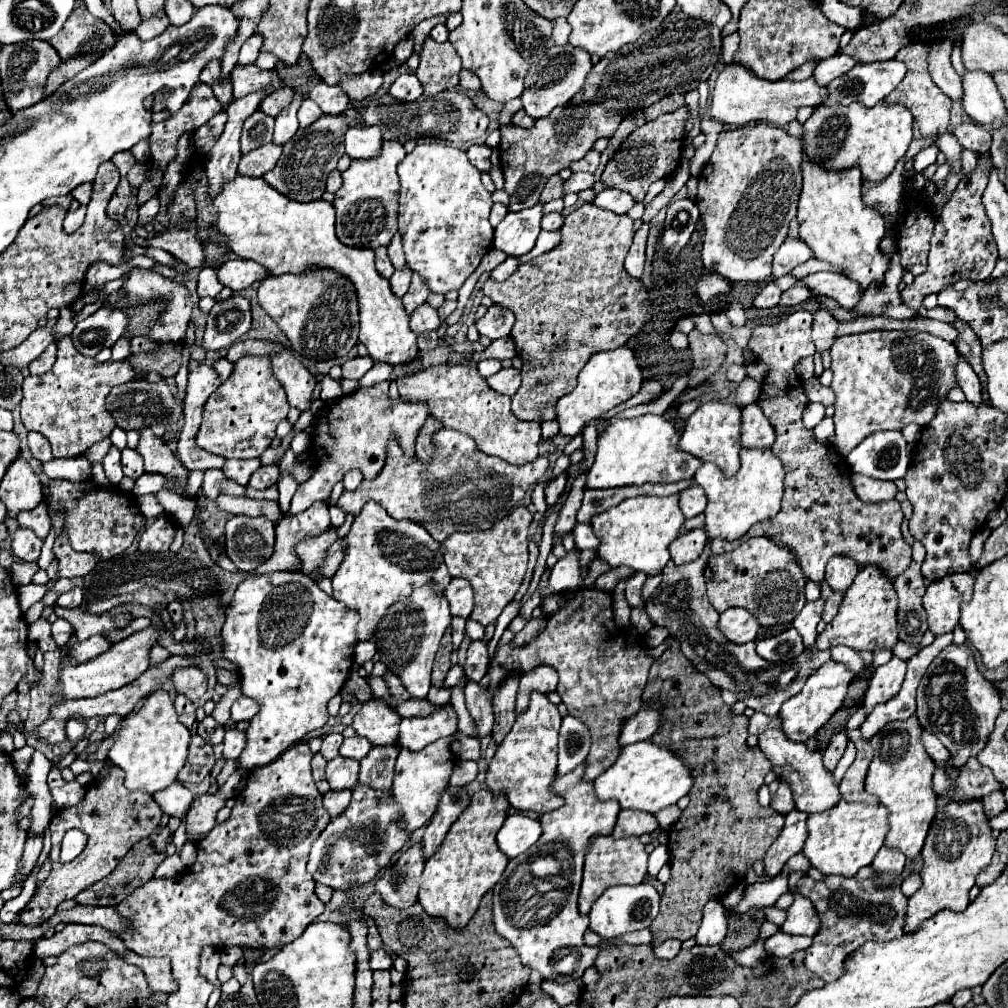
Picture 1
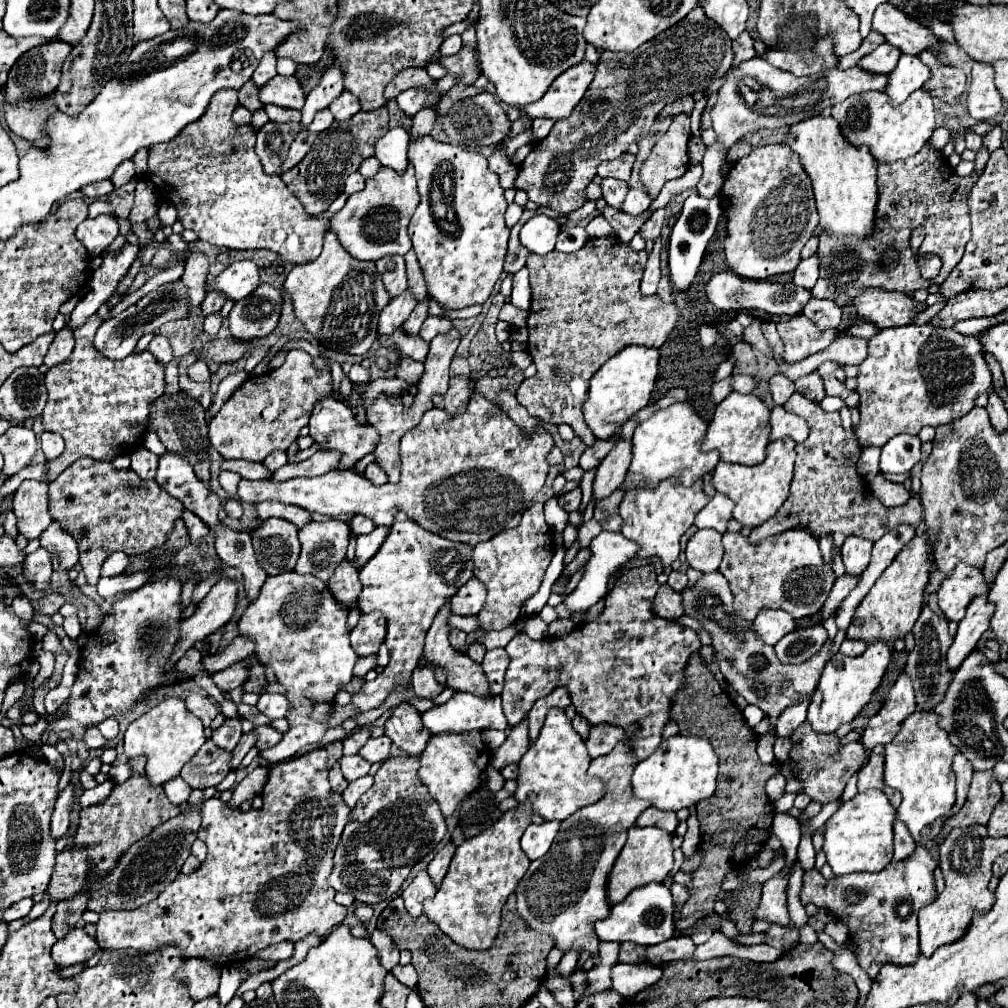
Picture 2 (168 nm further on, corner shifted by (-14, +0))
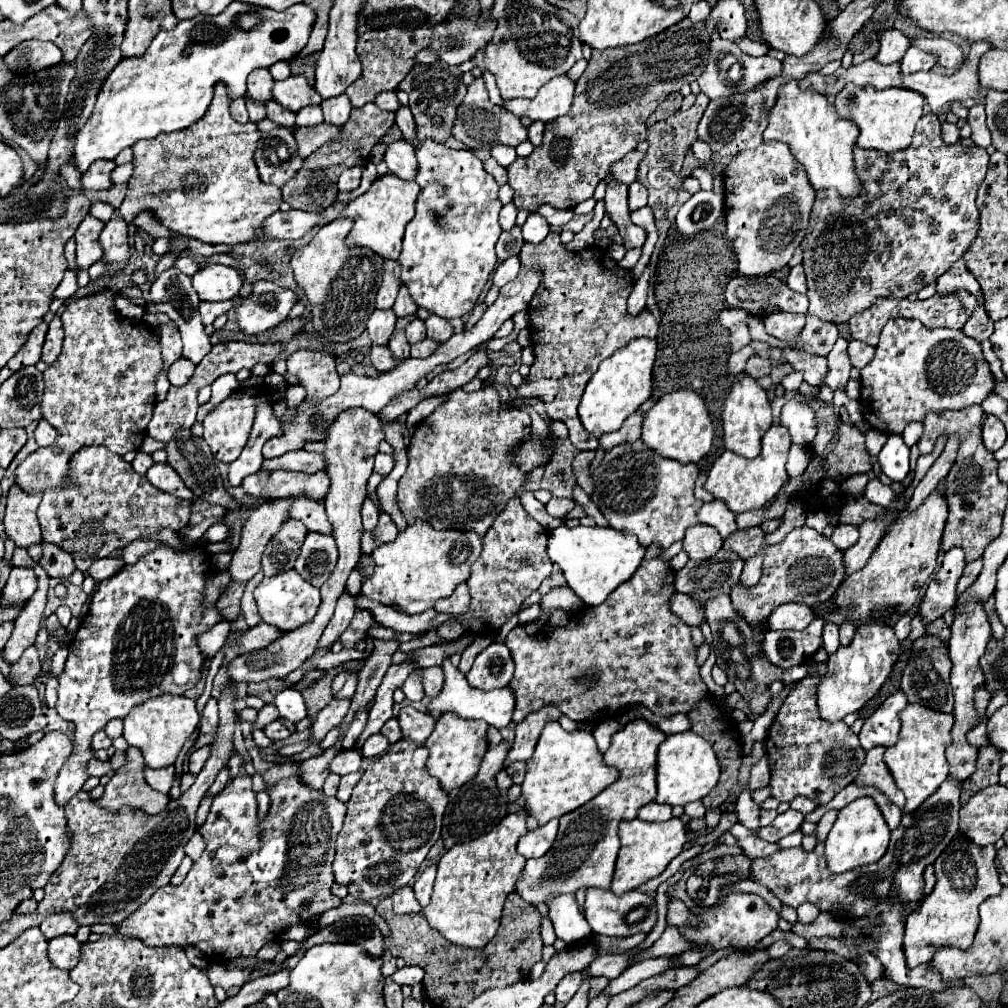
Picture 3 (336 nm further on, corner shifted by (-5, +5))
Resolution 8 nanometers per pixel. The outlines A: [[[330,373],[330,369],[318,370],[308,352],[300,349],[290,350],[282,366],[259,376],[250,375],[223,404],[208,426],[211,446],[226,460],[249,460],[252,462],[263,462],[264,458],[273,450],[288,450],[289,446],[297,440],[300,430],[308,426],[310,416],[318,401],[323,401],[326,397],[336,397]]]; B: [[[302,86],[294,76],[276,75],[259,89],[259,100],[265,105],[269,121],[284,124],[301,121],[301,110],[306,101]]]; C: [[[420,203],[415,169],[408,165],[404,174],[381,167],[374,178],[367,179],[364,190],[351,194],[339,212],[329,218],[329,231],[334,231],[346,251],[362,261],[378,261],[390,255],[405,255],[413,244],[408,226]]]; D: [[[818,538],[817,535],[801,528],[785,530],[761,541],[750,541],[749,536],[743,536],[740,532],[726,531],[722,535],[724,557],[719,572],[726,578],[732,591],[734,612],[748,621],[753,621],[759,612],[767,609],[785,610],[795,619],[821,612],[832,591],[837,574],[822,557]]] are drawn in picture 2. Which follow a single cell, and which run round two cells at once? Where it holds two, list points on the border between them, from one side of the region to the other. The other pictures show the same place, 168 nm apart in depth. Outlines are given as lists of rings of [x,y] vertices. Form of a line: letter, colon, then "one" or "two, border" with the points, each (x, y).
A: one
B: two, border (265, 105), (275, 104), (300, 111)
C: one
D: one

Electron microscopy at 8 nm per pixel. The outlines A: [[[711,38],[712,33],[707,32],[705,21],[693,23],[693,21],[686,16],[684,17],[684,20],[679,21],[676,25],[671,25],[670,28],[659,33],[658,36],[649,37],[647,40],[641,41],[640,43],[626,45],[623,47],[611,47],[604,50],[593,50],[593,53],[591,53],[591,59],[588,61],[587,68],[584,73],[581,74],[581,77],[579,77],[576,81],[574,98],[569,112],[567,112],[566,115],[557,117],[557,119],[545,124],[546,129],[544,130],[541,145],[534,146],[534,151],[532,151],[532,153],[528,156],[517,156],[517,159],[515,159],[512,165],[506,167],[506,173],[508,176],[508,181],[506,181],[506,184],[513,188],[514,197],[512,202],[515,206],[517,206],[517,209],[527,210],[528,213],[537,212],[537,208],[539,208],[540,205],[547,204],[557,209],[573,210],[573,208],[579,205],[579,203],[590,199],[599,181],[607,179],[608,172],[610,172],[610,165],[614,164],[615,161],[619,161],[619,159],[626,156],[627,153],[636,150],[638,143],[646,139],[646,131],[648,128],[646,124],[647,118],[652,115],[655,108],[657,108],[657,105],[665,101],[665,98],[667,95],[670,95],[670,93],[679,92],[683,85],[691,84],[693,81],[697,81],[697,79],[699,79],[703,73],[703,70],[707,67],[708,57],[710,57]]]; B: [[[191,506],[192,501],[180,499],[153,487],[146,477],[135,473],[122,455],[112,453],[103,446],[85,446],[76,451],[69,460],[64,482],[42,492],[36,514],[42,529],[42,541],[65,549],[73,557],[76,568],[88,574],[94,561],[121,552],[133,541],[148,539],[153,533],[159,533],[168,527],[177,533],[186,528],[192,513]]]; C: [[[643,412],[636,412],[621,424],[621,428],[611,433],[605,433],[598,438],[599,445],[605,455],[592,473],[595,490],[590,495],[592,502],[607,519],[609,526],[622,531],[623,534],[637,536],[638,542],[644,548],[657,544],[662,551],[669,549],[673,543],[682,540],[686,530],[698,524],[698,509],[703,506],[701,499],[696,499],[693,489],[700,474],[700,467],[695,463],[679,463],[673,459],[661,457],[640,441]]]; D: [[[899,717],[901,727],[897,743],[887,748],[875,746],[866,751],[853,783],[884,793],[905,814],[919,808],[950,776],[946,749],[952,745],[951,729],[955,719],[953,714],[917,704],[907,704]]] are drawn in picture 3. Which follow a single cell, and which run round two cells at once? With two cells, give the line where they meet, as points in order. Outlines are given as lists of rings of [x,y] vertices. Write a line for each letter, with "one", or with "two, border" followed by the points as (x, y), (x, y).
A: one
B: one
C: two, border (639, 440), (614, 445), (605, 452)
D: two, border (885, 748), (882, 758), (894, 784), (903, 793), (905, 801), (902, 809)

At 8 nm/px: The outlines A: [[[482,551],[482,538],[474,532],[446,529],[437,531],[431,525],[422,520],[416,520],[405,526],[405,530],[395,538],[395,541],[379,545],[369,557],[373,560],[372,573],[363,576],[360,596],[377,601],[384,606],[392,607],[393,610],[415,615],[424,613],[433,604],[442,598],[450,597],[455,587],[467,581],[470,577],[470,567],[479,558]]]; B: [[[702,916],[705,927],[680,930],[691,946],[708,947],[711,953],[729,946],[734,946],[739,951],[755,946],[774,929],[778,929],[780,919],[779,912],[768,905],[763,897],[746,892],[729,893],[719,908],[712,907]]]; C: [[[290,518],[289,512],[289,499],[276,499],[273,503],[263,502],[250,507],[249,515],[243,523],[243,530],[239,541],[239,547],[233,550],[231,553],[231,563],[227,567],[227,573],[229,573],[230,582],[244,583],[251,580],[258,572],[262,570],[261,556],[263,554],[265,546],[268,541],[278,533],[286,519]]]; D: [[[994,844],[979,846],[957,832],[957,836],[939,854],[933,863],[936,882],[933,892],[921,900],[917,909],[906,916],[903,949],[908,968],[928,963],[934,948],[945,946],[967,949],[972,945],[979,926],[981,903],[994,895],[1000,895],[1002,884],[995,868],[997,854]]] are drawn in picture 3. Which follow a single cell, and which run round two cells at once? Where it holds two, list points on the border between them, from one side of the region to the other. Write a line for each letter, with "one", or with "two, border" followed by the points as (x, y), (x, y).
A: one
B: one
C: one
D: one

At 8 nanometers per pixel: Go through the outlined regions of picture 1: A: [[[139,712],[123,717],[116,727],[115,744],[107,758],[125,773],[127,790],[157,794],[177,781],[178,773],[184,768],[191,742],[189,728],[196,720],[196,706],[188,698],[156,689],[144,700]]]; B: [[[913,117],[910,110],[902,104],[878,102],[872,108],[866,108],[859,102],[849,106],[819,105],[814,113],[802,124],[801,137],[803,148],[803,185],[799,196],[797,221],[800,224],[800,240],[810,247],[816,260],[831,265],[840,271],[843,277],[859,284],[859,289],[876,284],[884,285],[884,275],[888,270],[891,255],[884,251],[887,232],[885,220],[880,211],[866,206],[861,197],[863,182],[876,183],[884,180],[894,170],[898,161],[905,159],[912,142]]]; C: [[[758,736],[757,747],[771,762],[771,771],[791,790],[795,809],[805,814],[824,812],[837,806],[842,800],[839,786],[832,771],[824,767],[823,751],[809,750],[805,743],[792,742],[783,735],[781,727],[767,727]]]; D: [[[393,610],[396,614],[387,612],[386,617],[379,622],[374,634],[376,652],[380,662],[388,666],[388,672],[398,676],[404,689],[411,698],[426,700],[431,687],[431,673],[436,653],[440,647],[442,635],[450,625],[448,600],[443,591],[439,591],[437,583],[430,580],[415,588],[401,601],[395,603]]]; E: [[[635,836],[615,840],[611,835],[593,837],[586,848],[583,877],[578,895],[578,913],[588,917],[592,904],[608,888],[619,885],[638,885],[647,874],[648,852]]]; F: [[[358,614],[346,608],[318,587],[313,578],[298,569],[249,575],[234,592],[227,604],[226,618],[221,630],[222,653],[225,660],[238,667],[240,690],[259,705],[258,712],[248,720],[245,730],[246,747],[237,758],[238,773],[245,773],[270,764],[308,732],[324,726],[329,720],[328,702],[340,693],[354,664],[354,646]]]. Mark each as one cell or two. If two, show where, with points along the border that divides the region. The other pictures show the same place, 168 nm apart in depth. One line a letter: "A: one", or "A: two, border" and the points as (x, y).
A: two, border (173, 696), (172, 705), (175, 714), (178, 720), (188, 728)
B: two, border (803, 155), (811, 163), (832, 171), (851, 168), (855, 165), (860, 170), (863, 181)
C: one
D: one
E: one
F: one

